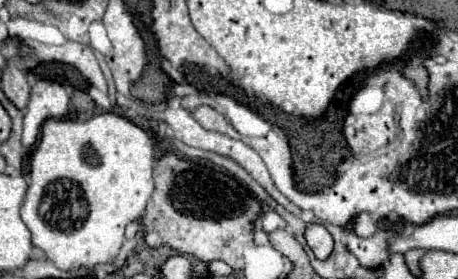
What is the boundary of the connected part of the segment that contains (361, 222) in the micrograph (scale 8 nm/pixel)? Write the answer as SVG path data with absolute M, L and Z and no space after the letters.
M362 212L362 214L356 216L356 220L354 220L354 232L358 236L362 236L362 238L368 238L368 236L372 236L376 232L376 222L372 220L372 216L368 212Z

